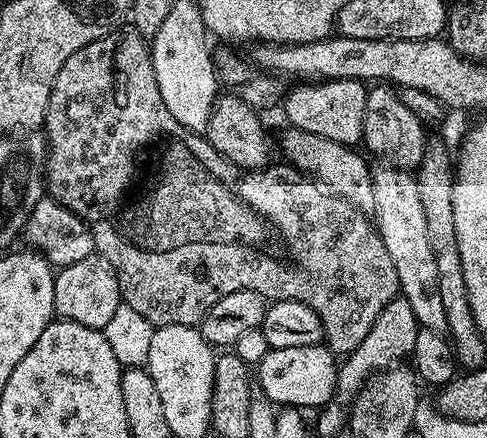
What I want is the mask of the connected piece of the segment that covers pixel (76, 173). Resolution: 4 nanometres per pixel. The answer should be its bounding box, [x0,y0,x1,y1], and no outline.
[44,27,399,355]

